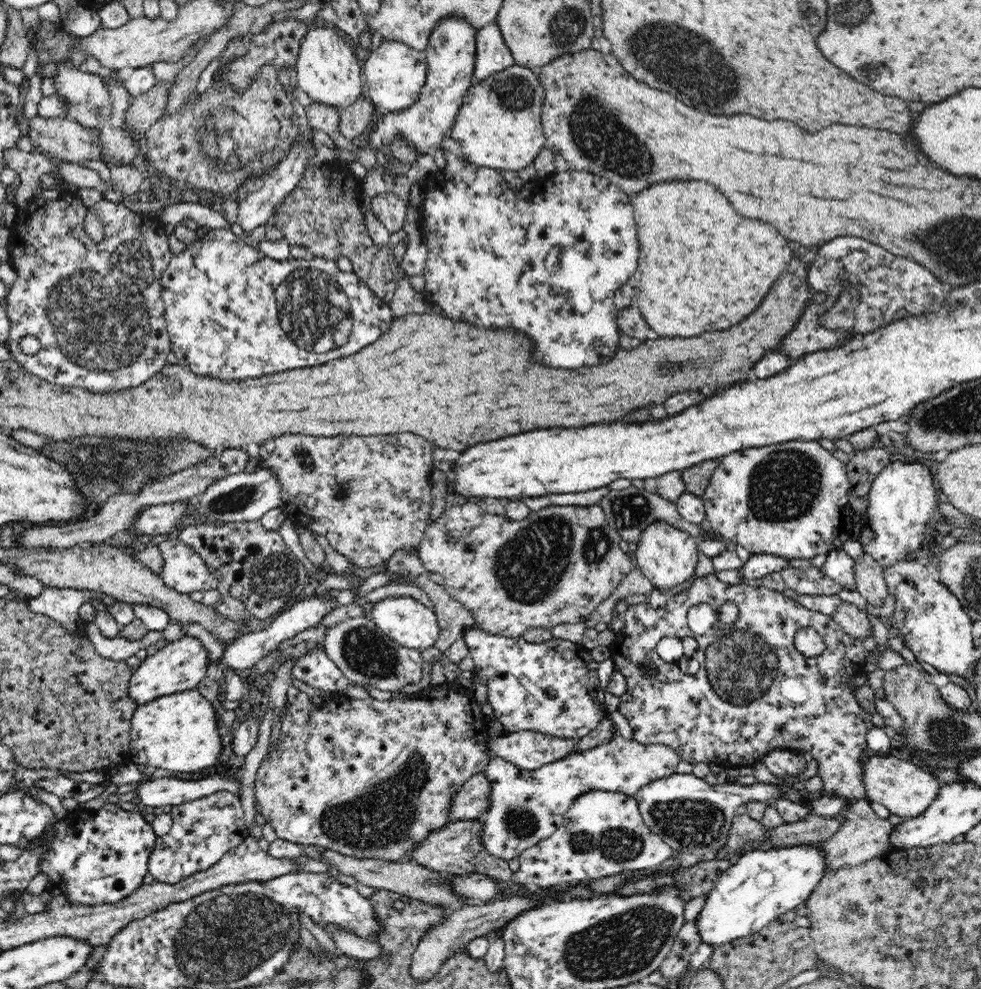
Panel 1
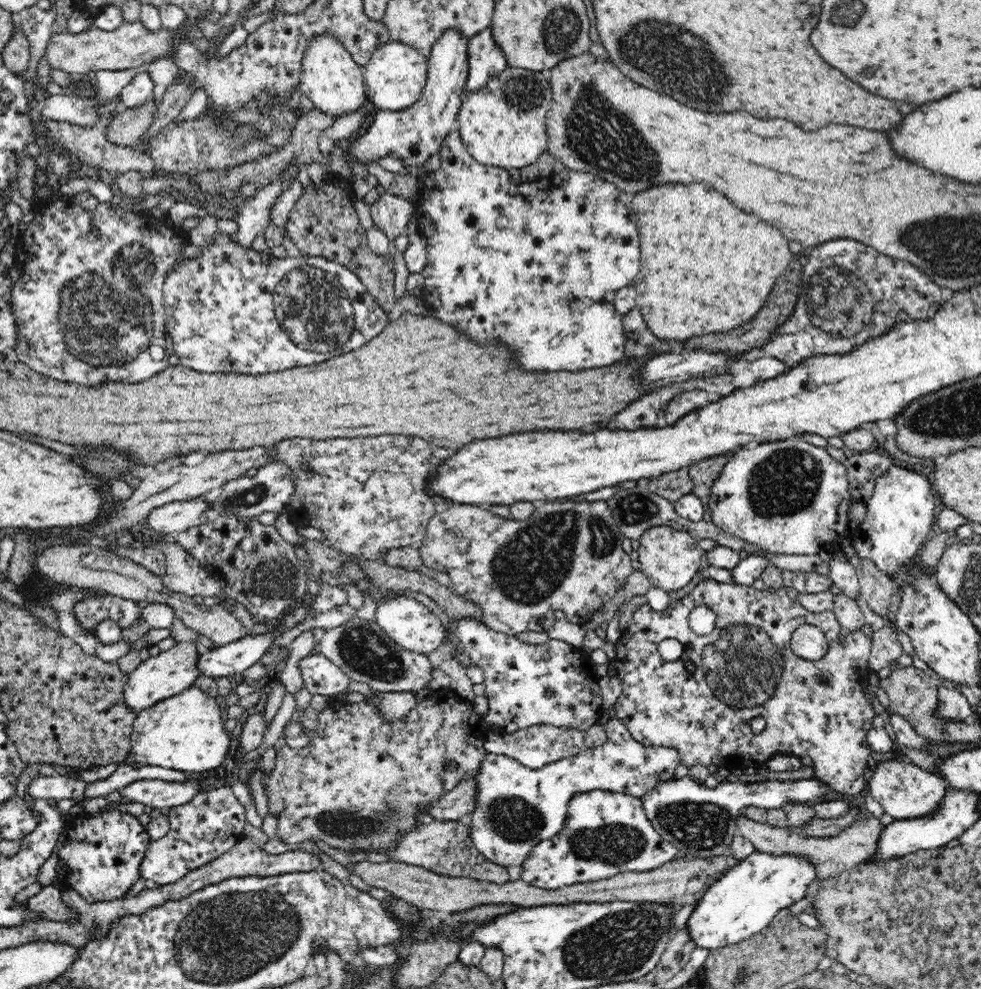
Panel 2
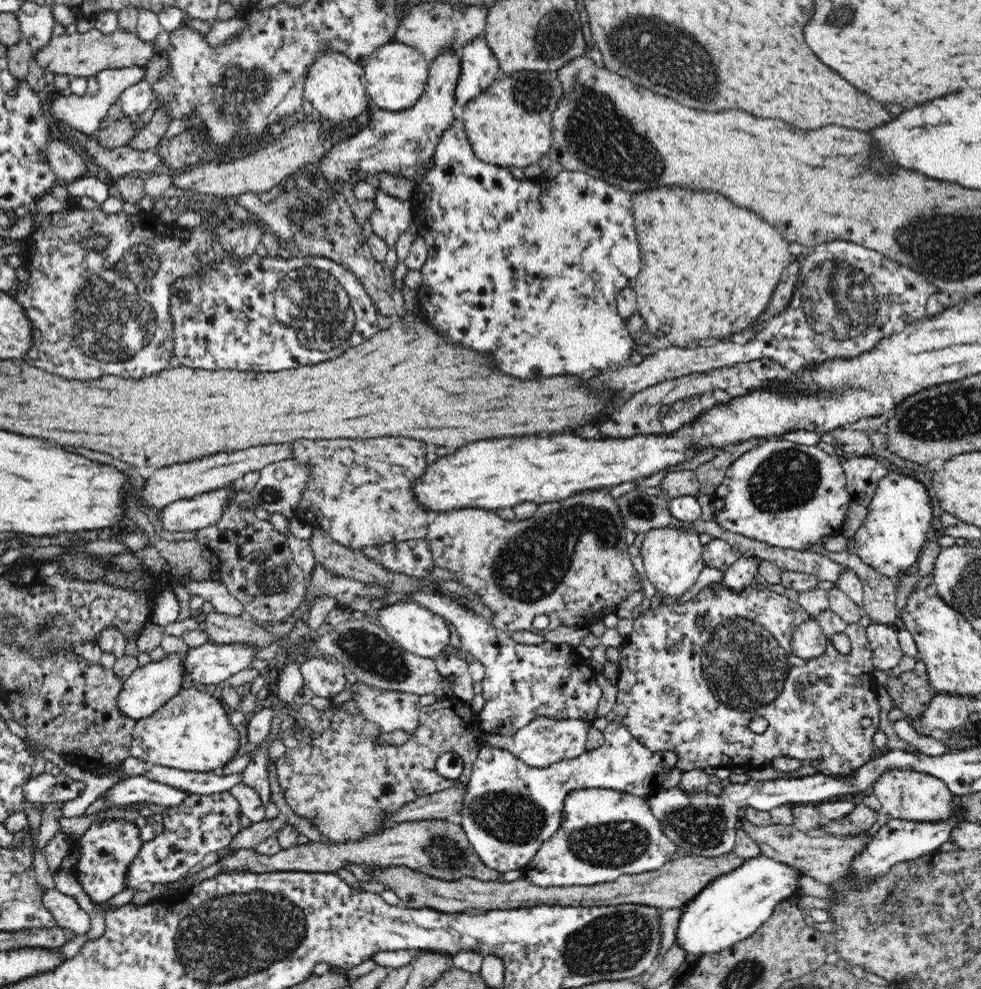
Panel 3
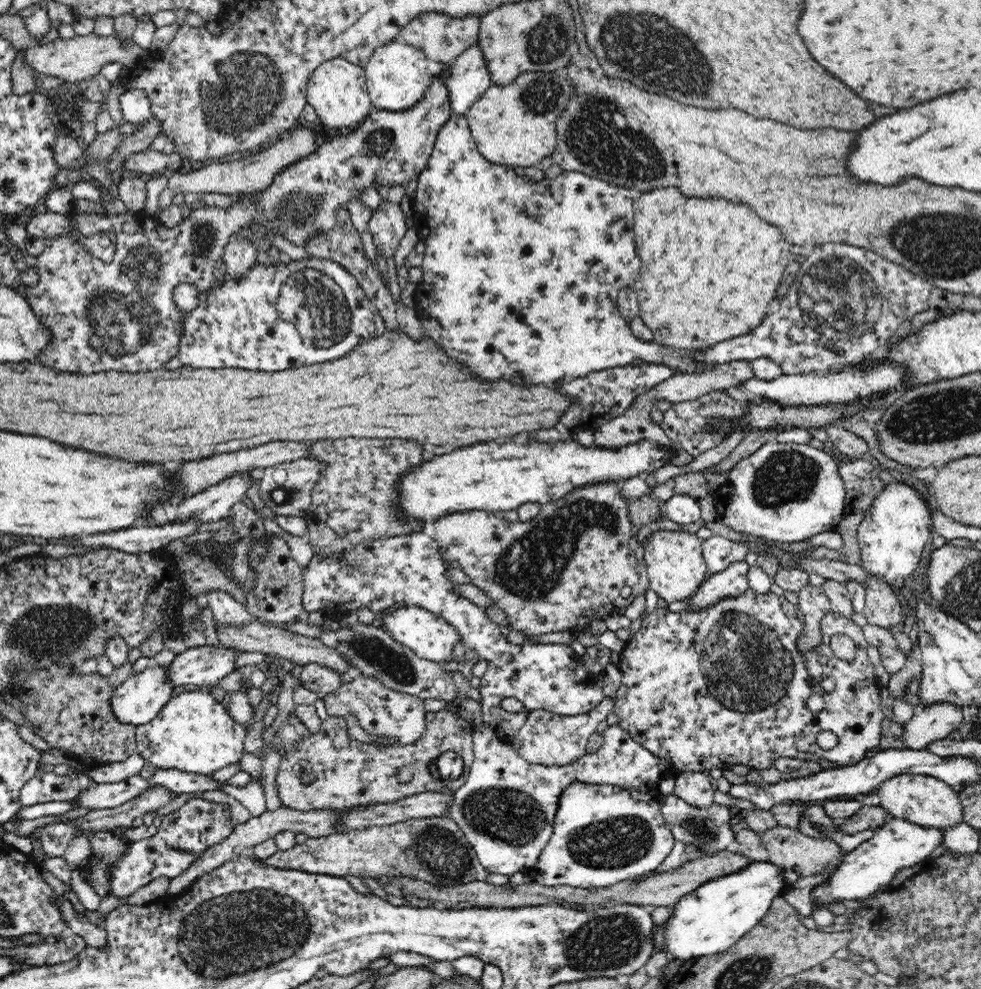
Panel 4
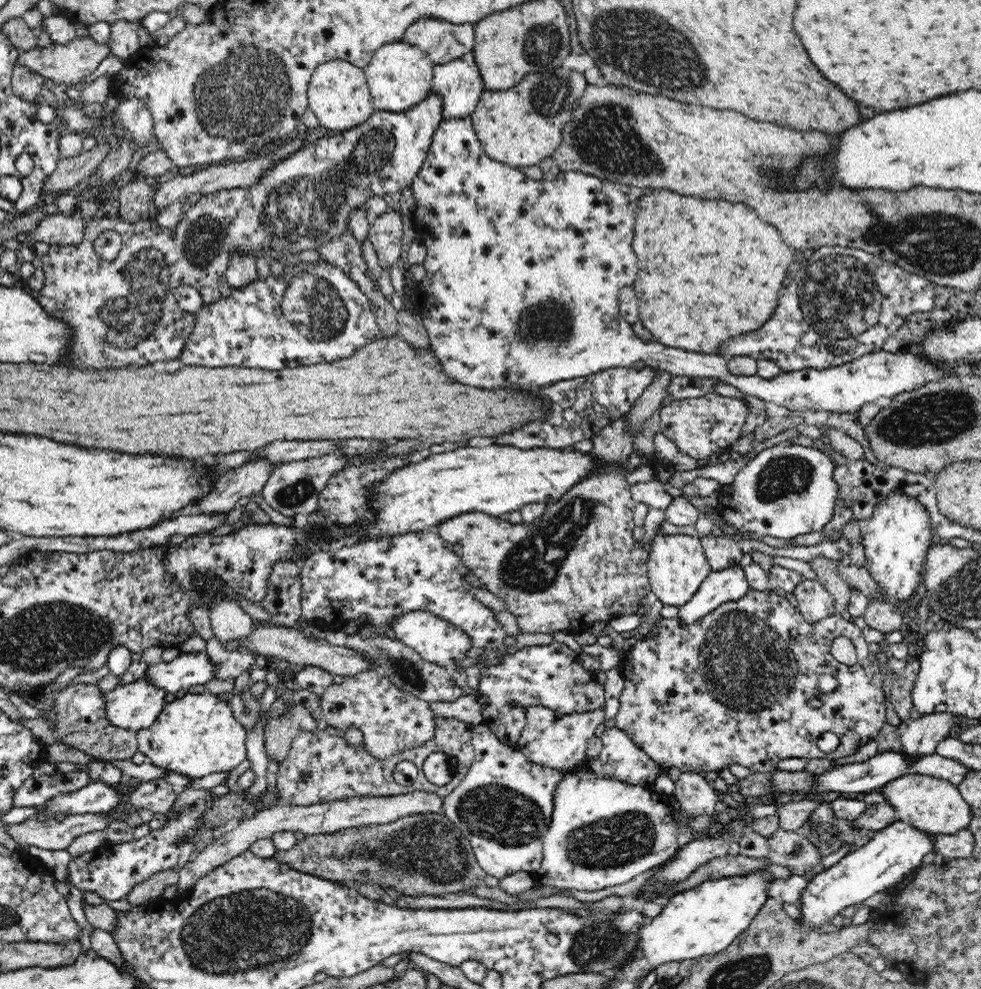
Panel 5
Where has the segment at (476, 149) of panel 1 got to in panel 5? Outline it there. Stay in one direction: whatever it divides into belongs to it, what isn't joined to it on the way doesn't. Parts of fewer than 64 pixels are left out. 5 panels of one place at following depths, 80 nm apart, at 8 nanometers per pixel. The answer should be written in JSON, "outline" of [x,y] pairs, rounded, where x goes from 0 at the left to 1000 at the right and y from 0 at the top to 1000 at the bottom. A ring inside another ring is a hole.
{"outline":[[[586,71],[579,75],[579,79],[567,77],[567,73],[556,72],[538,75],[532,83],[508,93],[493,93],[485,111],[480,115],[485,137],[490,144],[491,152],[495,158],[525,169],[539,169],[548,166],[550,162],[559,160],[573,144],[573,133],[584,120],[584,111],[591,106],[593,97],[599,89],[596,75]]]}

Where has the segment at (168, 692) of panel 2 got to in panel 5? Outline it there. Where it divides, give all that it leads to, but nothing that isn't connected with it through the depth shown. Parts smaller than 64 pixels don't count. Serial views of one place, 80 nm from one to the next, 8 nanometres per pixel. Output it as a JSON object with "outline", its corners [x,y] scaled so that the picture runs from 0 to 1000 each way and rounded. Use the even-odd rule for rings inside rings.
{"outline":[[[149,687],[135,690],[135,692],[126,692],[126,694],[122,693],[106,704],[108,725],[112,732],[121,737],[139,740],[150,737],[159,730],[161,723],[166,719],[165,716],[168,716],[168,704],[167,698],[154,694],[152,688]]]}

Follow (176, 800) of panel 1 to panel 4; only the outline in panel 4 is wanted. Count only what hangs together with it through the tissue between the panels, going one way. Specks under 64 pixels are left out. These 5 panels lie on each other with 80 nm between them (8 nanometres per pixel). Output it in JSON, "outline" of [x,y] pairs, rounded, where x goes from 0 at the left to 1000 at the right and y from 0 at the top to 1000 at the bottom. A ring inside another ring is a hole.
{"outline":[[[143,784],[134,785],[116,793],[94,791],[77,807],[69,809],[69,812],[73,812],[75,817],[88,817],[92,820],[118,817],[126,811],[130,811],[133,807],[143,805],[152,794],[154,794],[154,790],[149,790]]]}

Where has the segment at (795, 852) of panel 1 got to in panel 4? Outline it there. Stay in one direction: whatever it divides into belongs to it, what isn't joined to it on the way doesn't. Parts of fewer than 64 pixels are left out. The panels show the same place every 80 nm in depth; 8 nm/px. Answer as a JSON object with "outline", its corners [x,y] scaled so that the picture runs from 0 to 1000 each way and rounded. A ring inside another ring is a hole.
{"outline":[[[783,871],[765,873],[759,879],[729,888],[697,904],[685,916],[678,933],[665,938],[665,963],[675,962],[683,970],[695,972],[734,965],[754,950],[785,918],[785,912],[802,896],[797,879]]]}

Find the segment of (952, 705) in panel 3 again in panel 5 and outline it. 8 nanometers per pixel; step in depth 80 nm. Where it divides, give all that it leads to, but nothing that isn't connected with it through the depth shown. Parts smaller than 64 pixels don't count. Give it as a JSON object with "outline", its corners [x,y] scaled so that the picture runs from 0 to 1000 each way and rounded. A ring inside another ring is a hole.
{"outline":[[[966,721],[945,722],[920,729],[914,734],[919,763],[930,767],[954,761],[954,755],[968,742],[973,724]]]}

